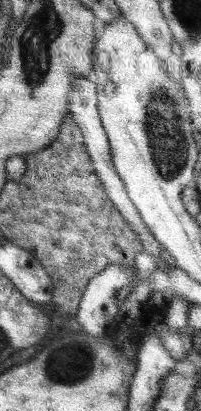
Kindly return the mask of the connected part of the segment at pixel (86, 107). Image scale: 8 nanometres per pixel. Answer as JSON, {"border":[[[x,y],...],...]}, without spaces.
{"border":[[[77,75],[75,77],[75,83],[69,89],[69,112],[71,112],[73,120],[81,129],[86,152],[93,163],[94,171],[99,175],[99,179],[103,183],[103,190],[109,195],[115,207],[119,209],[119,213],[127,220],[131,229],[134,230],[137,237],[142,241],[143,251],[159,256],[160,245],[152,238],[151,232],[146,228],[146,225],[140,218],[137,208],[131,202],[131,198],[129,198],[127,190],[125,190],[125,186],[121,182],[121,178],[119,178],[119,174],[113,164],[109,139],[103,128],[100,114],[98,113],[97,83],[93,77],[85,77],[85,75]]]}

